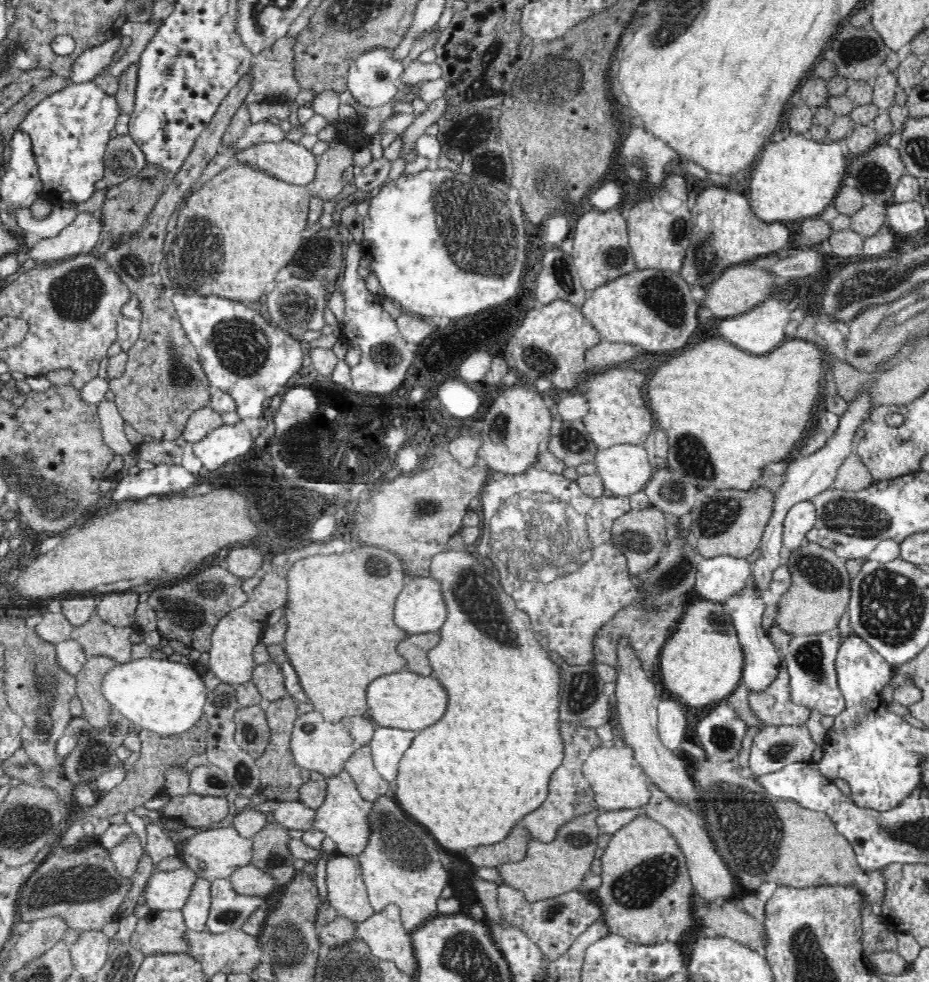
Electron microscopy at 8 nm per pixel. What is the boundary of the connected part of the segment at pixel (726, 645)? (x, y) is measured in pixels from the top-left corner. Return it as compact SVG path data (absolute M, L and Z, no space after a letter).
M709 597L708 600L694 598L690 606L687 606L686 602L684 612L681 612L675 623L678 623L676 634L668 640L664 650L659 650L659 679L664 684L666 695L677 699L677 702L686 710L688 708L695 708L699 712L711 710L738 688L742 678L742 668L744 668L744 651L736 635L730 612L725 610L723 604L710 600Z

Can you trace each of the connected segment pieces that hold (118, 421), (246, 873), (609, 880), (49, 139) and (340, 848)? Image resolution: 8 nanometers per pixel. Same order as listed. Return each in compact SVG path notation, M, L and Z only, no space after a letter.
M104 399L97 404L97 413L101 421L103 440L110 444L110 448L116 454L128 454L132 452L132 446L124 434L124 422L118 407L112 400Z
M252 865L236 868L234 874L226 879L238 893L250 896L266 896L274 892L276 884L280 884L280 881Z
M641 813L633 816L616 829L616 834L612 836L606 848L606 856L602 856L600 862L602 862L602 886L598 888L596 898L600 898L601 911L604 914L605 923L609 925L610 933L619 934L636 944L652 946L662 942L674 944L688 929L696 926L692 917L692 905L690 905L695 888L688 875L686 857L666 827Z
M68 83L67 87L46 97L34 106L20 122L17 129L30 135L31 150L39 168L42 181L42 197L52 202L82 204L96 192L96 182L104 178L103 156L110 138L110 130L116 126L119 106L115 95L106 94L96 83Z
M345 769L340 770L338 774L326 776L323 782L326 783L326 794L323 796L322 804L314 809L314 817L311 818L310 823L324 832L326 837L332 838L336 844L337 853L354 856L362 852L362 848L366 846L369 821L367 813L370 812L370 802L362 798L356 784Z

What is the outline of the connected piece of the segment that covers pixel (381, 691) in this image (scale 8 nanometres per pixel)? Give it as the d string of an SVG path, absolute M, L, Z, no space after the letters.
M406 668L375 677L365 689L368 715L377 727L409 729L415 734L434 725L447 708L447 694L434 676L424 676Z

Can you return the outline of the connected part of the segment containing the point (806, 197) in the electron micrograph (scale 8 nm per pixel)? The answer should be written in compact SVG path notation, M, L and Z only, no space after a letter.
M790 134L782 142L765 142L760 160L750 180L750 206L764 222L803 222L819 217L836 198L844 176L847 157L843 143L814 142L800 134Z

